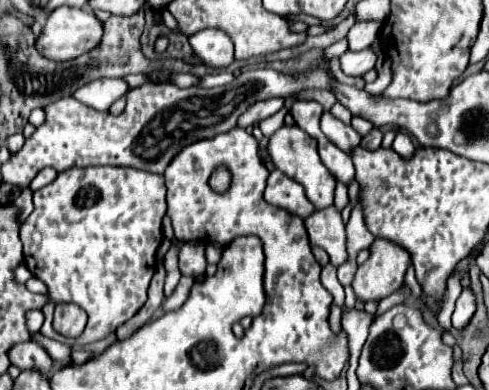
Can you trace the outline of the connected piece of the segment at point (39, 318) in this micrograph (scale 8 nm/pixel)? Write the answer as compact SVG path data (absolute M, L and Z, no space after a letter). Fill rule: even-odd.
M32 310L27 313L26 315L26 324L27 328L29 328L29 332L31 334L36 333L40 330L43 321L44 321L44 315L41 310Z

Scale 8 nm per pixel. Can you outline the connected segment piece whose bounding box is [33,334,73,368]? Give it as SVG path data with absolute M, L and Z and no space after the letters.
M35 334L33 338L49 352L49 356L51 356L53 360L61 362L63 368L73 364L73 362L71 362L71 348L69 348L69 346L65 346L65 344L61 344L61 342L55 342L55 340L49 340L49 338L45 338L43 334Z

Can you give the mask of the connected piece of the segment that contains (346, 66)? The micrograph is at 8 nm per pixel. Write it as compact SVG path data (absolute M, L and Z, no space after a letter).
M365 48L359 52L345 52L341 58L341 70L349 76L361 76L367 70L371 70L377 62L377 56L373 52L373 48Z

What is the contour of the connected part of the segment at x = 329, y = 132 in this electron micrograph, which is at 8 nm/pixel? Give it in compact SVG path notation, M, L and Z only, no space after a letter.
M325 112L321 116L321 130L325 132L325 136L329 136L335 146L341 146L341 150L345 150L349 156L353 152L353 146L361 144L361 136L355 132L355 128L333 118L333 114Z

